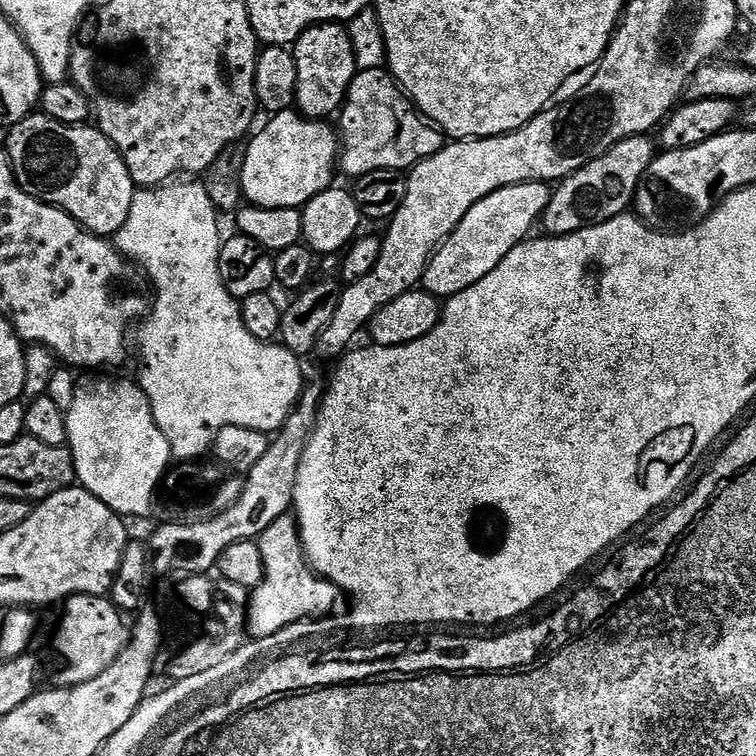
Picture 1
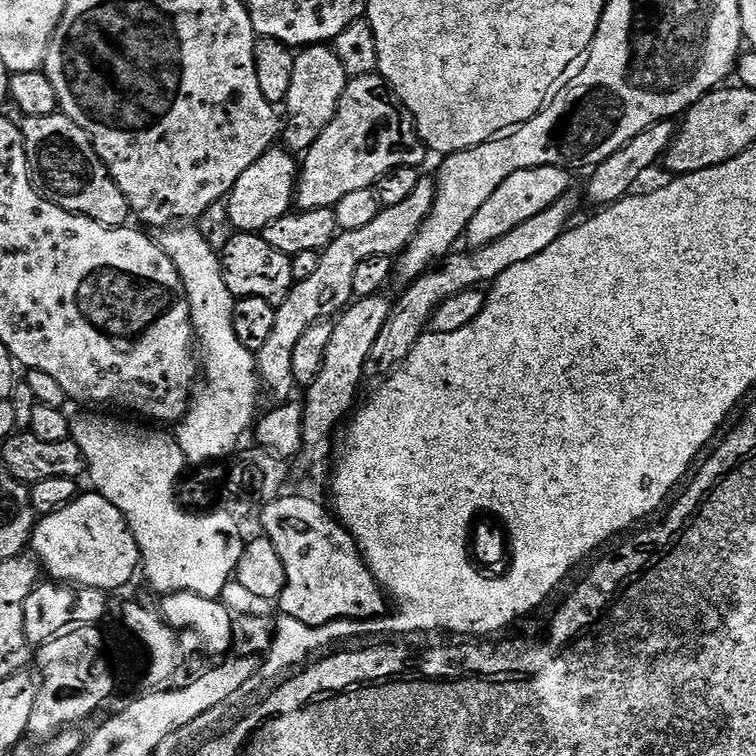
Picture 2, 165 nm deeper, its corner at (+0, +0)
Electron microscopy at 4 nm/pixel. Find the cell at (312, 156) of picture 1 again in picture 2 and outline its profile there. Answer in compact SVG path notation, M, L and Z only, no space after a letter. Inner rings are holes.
M280 146L269 148L242 178L232 187L232 191L226 197L229 212L229 222L236 232L263 233L274 218L282 218L289 212L294 204L294 189L298 179L298 164L293 153Z

